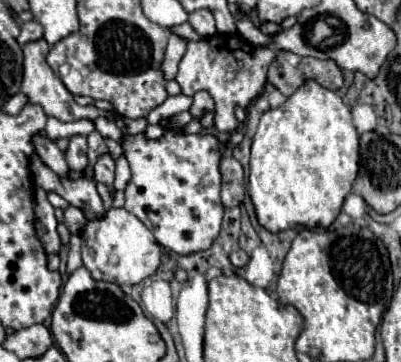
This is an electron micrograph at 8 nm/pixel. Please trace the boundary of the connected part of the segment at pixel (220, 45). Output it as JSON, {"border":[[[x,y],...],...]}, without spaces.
{"border":[[[211,36],[187,44],[187,52],[179,62],[179,72],[175,80],[187,96],[193,96],[199,90],[207,90],[215,100],[215,128],[221,132],[233,132],[237,128],[233,112],[235,106],[239,104],[247,108],[251,100],[261,94],[267,80],[267,68],[273,58],[275,52],[271,48],[251,46],[239,36]]]}

